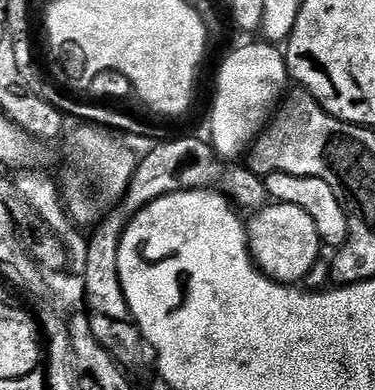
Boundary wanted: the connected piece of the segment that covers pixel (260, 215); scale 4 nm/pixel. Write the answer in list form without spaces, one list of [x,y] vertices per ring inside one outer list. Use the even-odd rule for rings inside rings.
[[[276,202],[258,208],[252,215],[255,216],[251,223],[249,219],[246,229],[255,266],[278,283],[298,284],[321,259],[321,244],[313,217],[309,217],[305,209],[297,209],[297,205]]]

